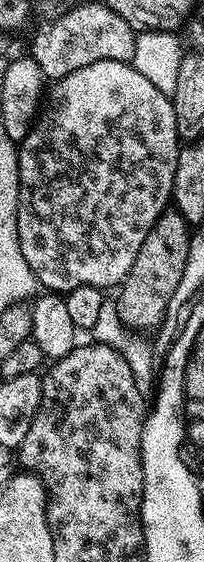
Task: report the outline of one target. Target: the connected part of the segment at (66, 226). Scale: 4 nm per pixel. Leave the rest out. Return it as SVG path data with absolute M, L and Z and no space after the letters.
M100 60L96 64L87 64L84 68L76 68L76 72L68 72L68 76L57 79L49 87L48 97L34 127L22 142L17 143L17 147L18 239L20 252L24 252L24 260L28 260L28 268L32 268L37 285L50 292L65 292L81 286L117 287L132 268L132 260L136 260L136 252L140 252L140 244L144 244L144 236L148 236L152 224L156 224L158 217L166 213L172 202L180 139L171 95L160 92L160 88L144 80L144 76L140 76L140 72L136 72L129 62Z

